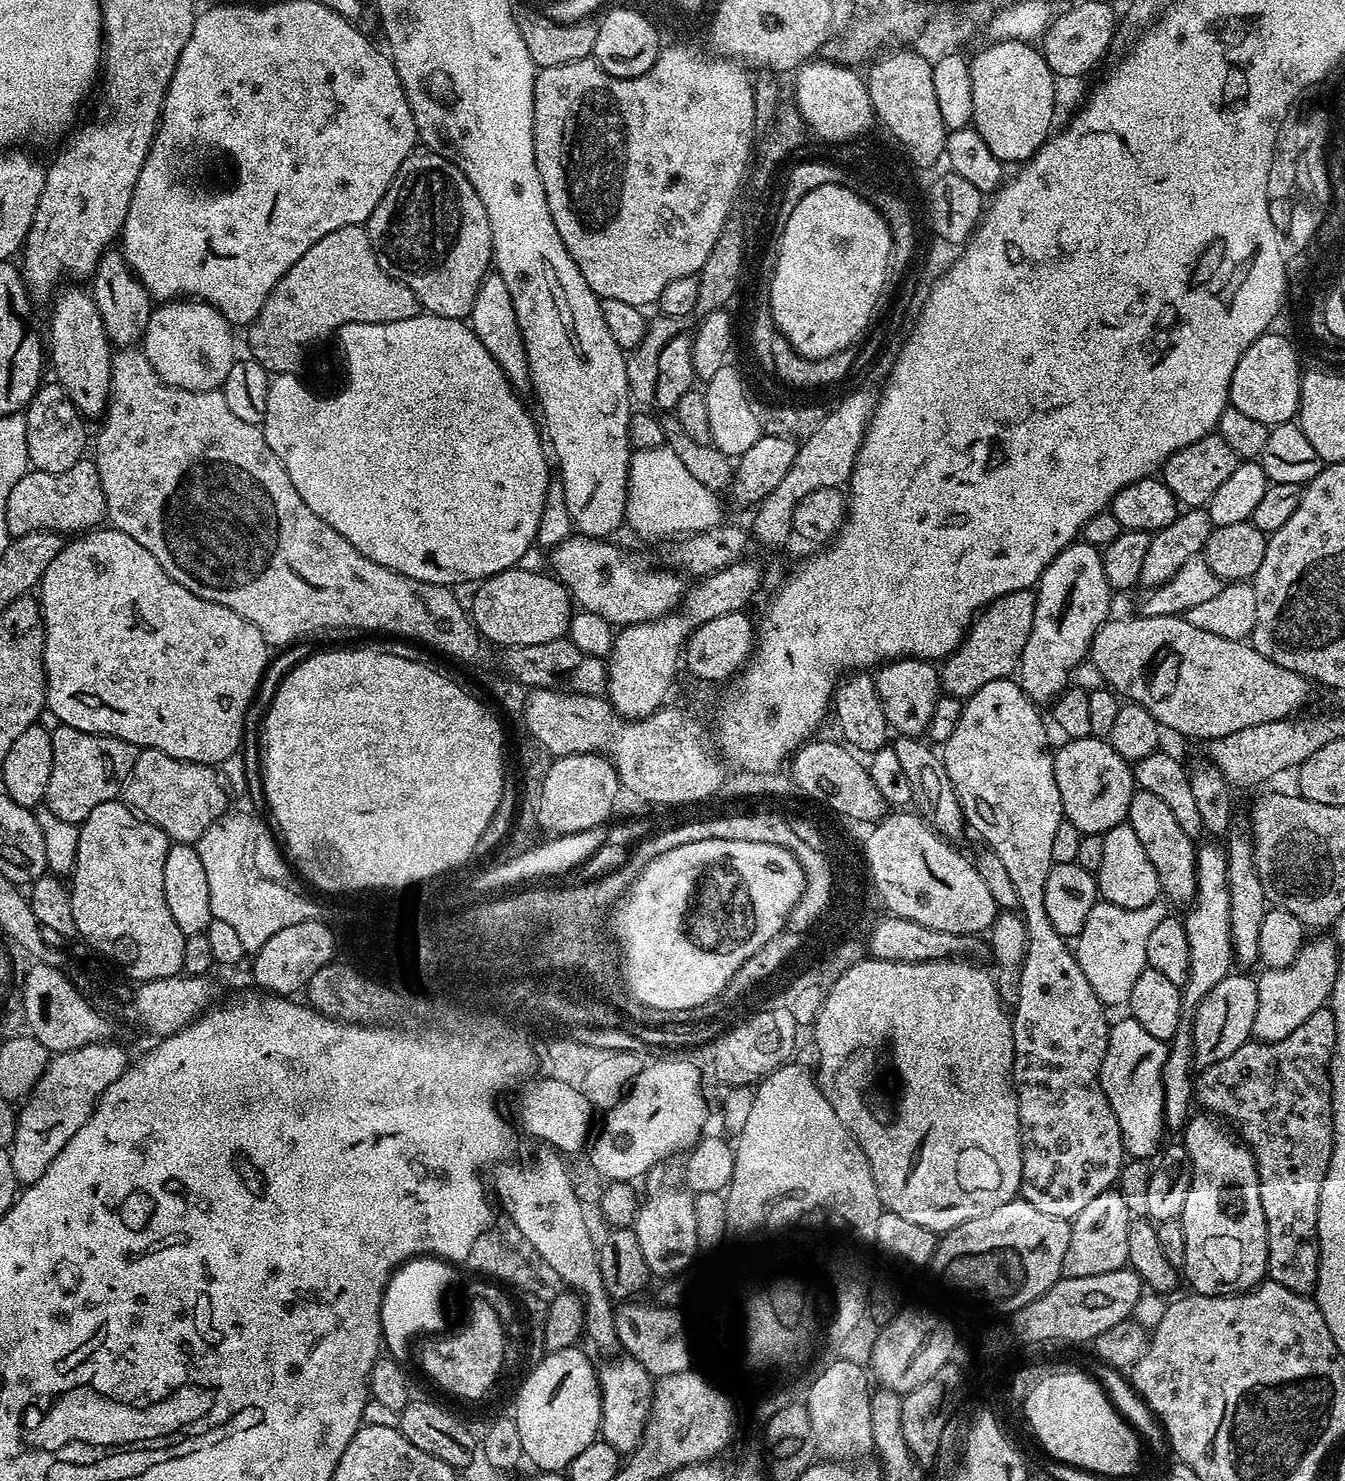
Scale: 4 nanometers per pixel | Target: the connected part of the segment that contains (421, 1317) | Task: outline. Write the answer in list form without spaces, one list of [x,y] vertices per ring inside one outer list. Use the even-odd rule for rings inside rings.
[[[416,1257],[401,1264],[393,1272],[380,1304],[381,1337],[387,1353],[393,1360],[407,1361],[410,1340],[416,1334],[434,1334],[441,1331],[442,1298],[455,1280],[456,1272],[451,1263],[439,1257]]]

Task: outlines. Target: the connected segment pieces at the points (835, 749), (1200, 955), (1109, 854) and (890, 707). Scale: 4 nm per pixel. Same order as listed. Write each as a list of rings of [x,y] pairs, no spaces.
[[[816,739],[801,744],[793,754],[796,757],[796,780],[799,780],[801,787],[807,788],[814,796],[827,797],[829,805],[835,805],[840,811],[851,813],[852,822],[859,817],[871,817],[875,822],[883,820],[886,805],[867,767],[863,763],[859,764],[855,760],[857,757],[843,743]]]
[[[1196,864],[1196,898],[1183,913],[1182,919],[1184,929],[1190,942],[1190,974],[1188,981],[1182,985],[1182,1008],[1185,1013],[1190,1014],[1190,1006],[1198,1007],[1202,998],[1222,982],[1234,968],[1234,957],[1232,954],[1232,935],[1230,934],[1230,906],[1231,896],[1228,893],[1228,868],[1202,868],[1202,864]]]
[[[1125,822],[1104,833],[1103,838],[1102,866],[1094,874],[1099,895],[1107,903],[1130,910],[1157,903],[1162,896],[1158,870],[1154,870],[1154,862],[1150,862],[1146,846],[1142,846],[1138,834],[1134,834],[1134,830]]]
[[[911,658],[889,660],[888,663],[879,665],[874,679],[878,690],[878,702],[882,702],[882,714],[886,714],[889,729],[902,736],[923,737],[930,726],[934,706],[942,695],[937,665]]]

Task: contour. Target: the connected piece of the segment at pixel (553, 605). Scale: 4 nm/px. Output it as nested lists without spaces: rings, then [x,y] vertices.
[[[524,567],[507,568],[475,585],[476,593],[472,596],[472,608],[470,604],[470,619],[476,625],[477,633],[487,643],[489,640],[492,644],[500,644],[499,646],[538,646],[538,642],[559,640],[568,631],[574,601],[569,596],[567,588],[556,579],[555,575],[543,576],[540,572],[531,572]]]

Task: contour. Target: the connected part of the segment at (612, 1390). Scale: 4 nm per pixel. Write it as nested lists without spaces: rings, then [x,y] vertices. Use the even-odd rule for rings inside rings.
[[[628,1356],[615,1357],[610,1364],[599,1365],[600,1436],[617,1453],[628,1454],[639,1444],[640,1436],[651,1408],[654,1380],[648,1371]]]

